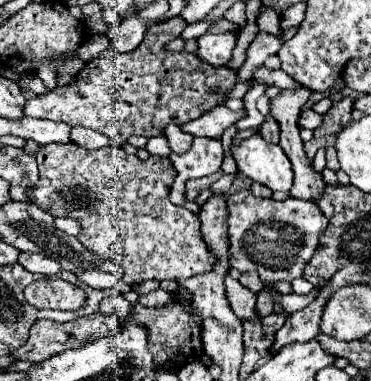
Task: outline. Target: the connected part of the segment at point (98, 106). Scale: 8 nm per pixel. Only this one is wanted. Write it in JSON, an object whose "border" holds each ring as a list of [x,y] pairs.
{"border":[[[177,16],[177,18],[165,20],[163,24],[153,24],[145,32],[145,40],[141,42],[141,46],[131,54],[121,54],[121,52],[115,52],[113,48],[105,50],[99,58],[87,62],[71,84],[59,86],[49,94],[27,100],[25,116],[57,120],[57,122],[65,122],[69,126],[91,128],[91,130],[97,130],[103,136],[111,138],[113,142],[119,142],[119,140],[131,138],[133,134],[163,134],[165,126],[169,126],[169,124],[183,126],[183,124],[191,122],[193,118],[203,116],[211,108],[225,104],[229,100],[227,94],[239,82],[239,72],[231,70],[227,66],[211,66],[209,62],[199,60],[197,56],[193,56],[189,52],[165,50],[165,44],[179,38],[183,28],[185,28],[185,24]]]}

